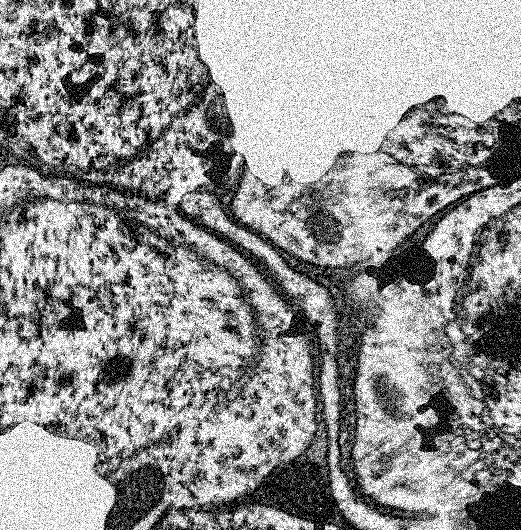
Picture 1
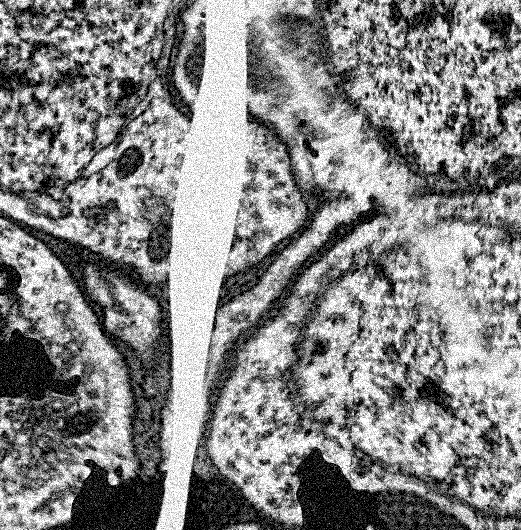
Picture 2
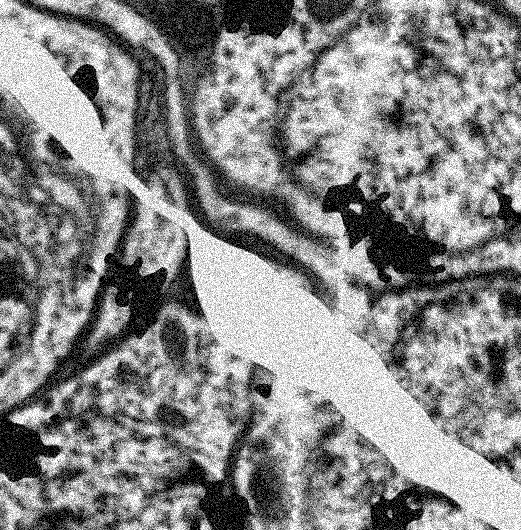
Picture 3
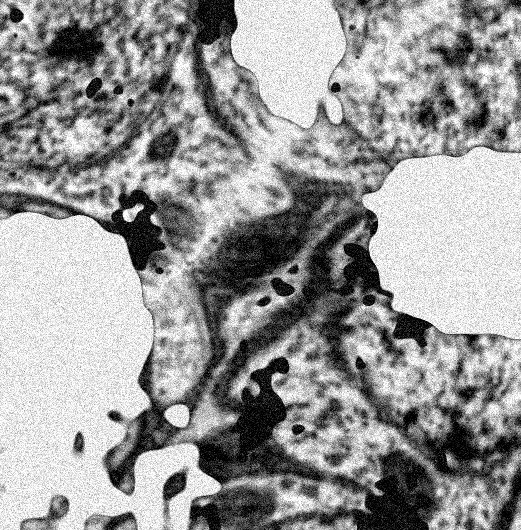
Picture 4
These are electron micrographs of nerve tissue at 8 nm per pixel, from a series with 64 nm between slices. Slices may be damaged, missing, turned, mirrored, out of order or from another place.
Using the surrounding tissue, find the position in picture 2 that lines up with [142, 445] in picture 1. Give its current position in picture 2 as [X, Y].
[401, 471]

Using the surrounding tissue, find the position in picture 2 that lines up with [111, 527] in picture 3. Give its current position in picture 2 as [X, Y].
[45, 57]

